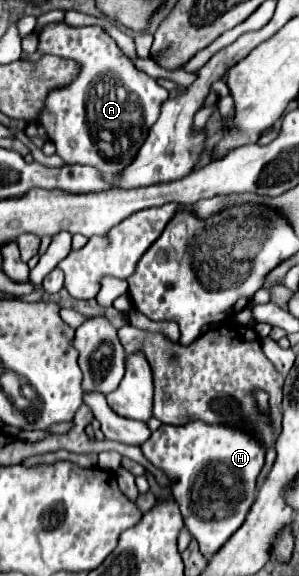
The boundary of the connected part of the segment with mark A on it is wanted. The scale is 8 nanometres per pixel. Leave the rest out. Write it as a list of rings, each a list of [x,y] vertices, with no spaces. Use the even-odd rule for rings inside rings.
[[[64,22],[48,24],[44,32],[40,32],[38,50],[42,54],[74,58],[82,64],[80,76],[70,86],[48,94],[38,122],[48,130],[56,154],[64,158],[66,164],[92,166],[112,184],[116,176],[132,164],[132,158],[136,158],[150,126],[158,120],[160,104],[168,98],[168,90],[158,86],[148,74],[136,70],[100,26],[72,28]]]

